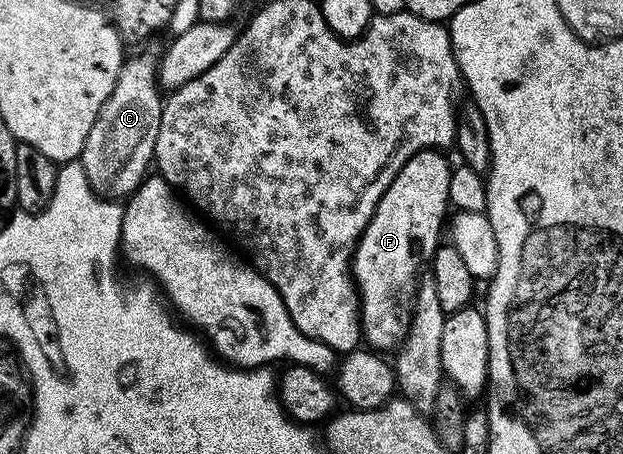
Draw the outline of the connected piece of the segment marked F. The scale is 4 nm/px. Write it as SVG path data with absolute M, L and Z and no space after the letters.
M424 149L416 153L411 159L407 159L407 163L403 163L403 167L399 171L399 175L395 175L395 179L387 187L387 191L383 191L383 195L379 199L379 203L375 207L375 211L371 215L371 219L367 223L367 227L362 231L360 239L353 246L353 259L351 262L351 280L357 290L359 298L359 320L361 323L361 335L364 344L374 351L390 351L396 350L409 334L409 325L413 321L413 303L417 300L417 287L419 278L422 276L421 268L428 266L433 260L433 252L436 251L441 237L441 224L446 224L447 215L445 217L445 209L450 208L449 188L451 187L451 175L453 169L449 161L445 158L446 154L439 149Z

